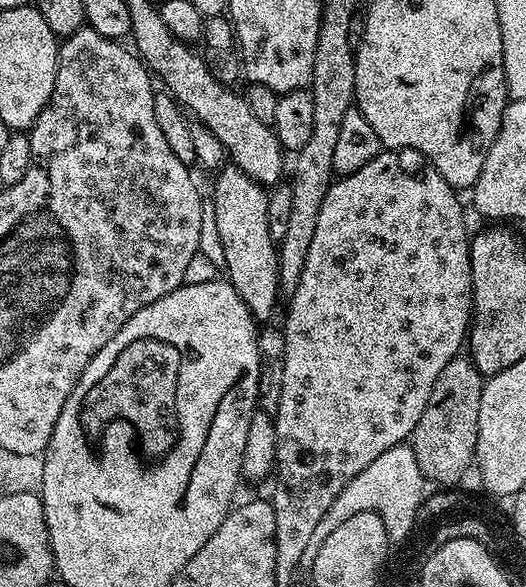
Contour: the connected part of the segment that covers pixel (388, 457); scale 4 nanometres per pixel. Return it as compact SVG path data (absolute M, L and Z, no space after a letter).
M401 444L382 452L364 471L354 476L352 480L338 493L333 506L323 516L319 526L319 537L325 538L342 524L342 520L350 520L354 512L376 511L386 524L389 539L404 538L412 530L416 522L416 513L420 510L420 501L425 501L424 484L426 477L420 471L418 460L414 456L411 445Z

